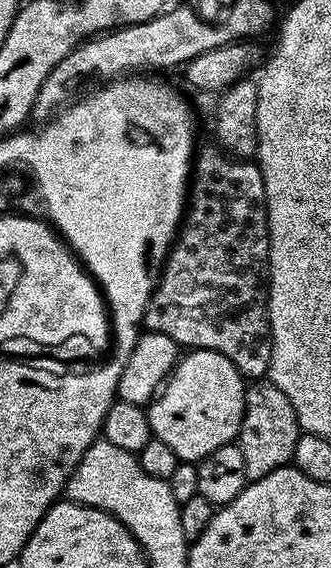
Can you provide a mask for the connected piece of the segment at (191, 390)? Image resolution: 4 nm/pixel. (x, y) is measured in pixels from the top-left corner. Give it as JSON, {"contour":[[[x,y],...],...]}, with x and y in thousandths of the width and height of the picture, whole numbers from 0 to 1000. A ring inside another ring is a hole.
{"contour":[[[574,614],[562,623],[571,625],[538,636],[480,692],[447,710],[444,727],[462,769],[492,775],[544,812],[592,817],[725,766],[746,673],[710,641],[662,620]]]}

